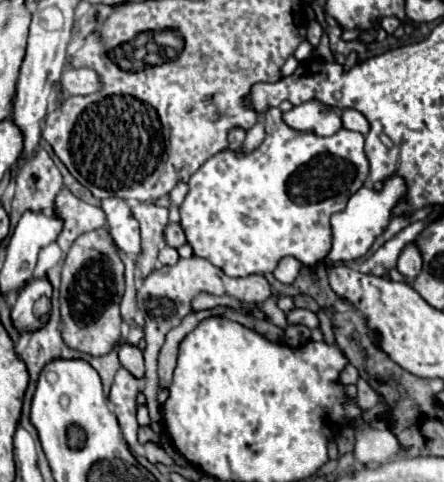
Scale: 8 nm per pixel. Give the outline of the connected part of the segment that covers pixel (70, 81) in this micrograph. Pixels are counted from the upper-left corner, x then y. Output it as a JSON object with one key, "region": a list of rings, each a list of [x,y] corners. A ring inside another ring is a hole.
{"region":[[[86,67],[64,69],[56,87],[62,95],[90,95],[100,89],[100,79],[96,71]]]}

